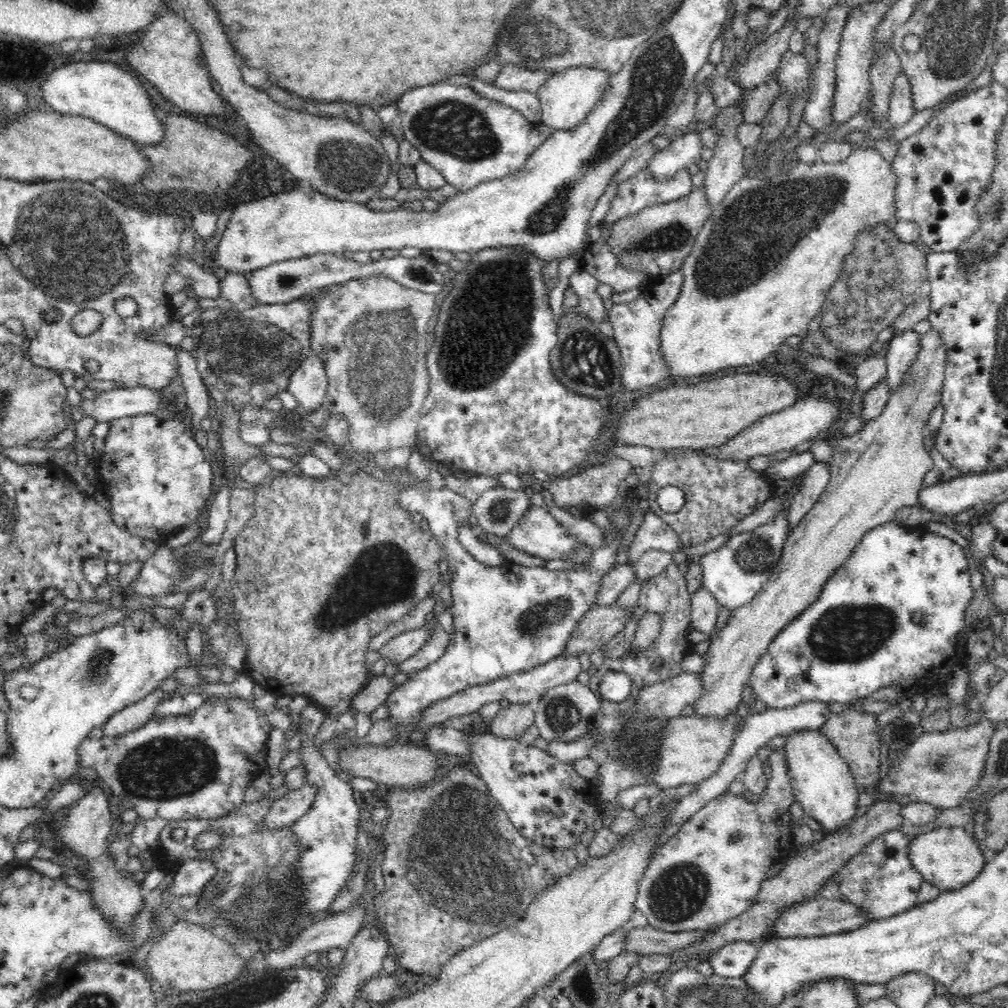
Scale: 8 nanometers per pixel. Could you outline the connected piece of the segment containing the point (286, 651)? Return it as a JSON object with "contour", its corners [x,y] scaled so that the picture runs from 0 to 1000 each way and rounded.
{"contour":[[[361,464],[360,466],[355,466],[355,468],[348,471],[348,477],[343,479],[338,477],[332,472],[327,472],[326,475],[321,475],[316,477],[315,474],[304,472],[297,468],[285,469],[280,471],[272,470],[269,475],[267,475],[260,482],[256,482],[253,485],[253,508],[251,514],[247,517],[247,520],[240,526],[236,533],[233,535],[233,547],[236,558],[234,558],[234,568],[232,569],[231,576],[228,577],[228,587],[230,587],[229,598],[231,599],[231,611],[233,611],[233,616],[240,626],[240,638],[244,642],[243,648],[245,649],[241,665],[253,679],[258,680],[263,686],[275,690],[294,690],[300,689],[306,692],[311,692],[312,699],[319,705],[321,702],[331,702],[335,696],[343,694],[343,692],[348,692],[349,690],[355,689],[359,684],[366,678],[370,673],[369,660],[363,660],[363,648],[365,647],[365,639],[373,632],[378,629],[387,619],[390,617],[395,617],[398,613],[401,613],[416,597],[419,597],[426,589],[429,587],[429,583],[435,579],[438,575],[437,561],[440,560],[442,557],[441,543],[437,540],[437,538],[430,532],[430,529],[422,520],[413,520],[409,516],[410,510],[402,506],[396,500],[396,491],[402,486],[401,481],[389,479],[385,477],[384,474],[376,472],[375,470],[369,469],[366,465]]]}

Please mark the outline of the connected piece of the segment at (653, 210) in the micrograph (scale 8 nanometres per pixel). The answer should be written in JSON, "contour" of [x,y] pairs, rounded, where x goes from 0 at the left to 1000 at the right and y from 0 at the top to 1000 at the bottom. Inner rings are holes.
{"contour":[[[690,186],[683,194],[642,204],[612,218],[607,223],[602,243],[612,262],[623,268],[640,270],[645,275],[673,270],[705,212],[706,206],[701,202],[697,186]]]}

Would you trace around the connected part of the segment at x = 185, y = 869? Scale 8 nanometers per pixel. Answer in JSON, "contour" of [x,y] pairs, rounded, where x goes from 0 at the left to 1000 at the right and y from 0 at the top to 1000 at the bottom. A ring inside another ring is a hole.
{"contour":[[[200,849],[187,853],[177,861],[171,875],[164,883],[167,884],[167,887],[173,887],[173,889],[190,890],[209,875],[214,864],[211,855],[203,853]]]}

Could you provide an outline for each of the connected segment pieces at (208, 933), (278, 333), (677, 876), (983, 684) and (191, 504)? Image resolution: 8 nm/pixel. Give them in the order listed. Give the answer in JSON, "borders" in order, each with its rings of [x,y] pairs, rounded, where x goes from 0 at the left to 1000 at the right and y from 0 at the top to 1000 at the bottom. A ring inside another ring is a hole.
{"borders":[[[[177,914],[150,938],[145,950],[146,960],[151,971],[163,981],[175,985],[211,982],[236,970],[247,954],[235,947],[230,939],[204,919]]],[[[298,296],[284,302],[259,302],[248,307],[234,305],[230,308],[220,308],[214,316],[202,321],[201,330],[191,352],[199,376],[209,392],[209,401],[213,402],[213,414],[219,424],[222,417],[222,397],[227,397],[235,409],[240,407],[242,401],[260,402],[264,397],[274,394],[274,390],[284,387],[292,367],[311,352],[308,318],[312,304],[313,300],[311,298]]],[[[778,740],[767,744],[762,756],[766,770],[752,797],[742,796],[724,786],[716,787],[679,815],[673,825],[655,840],[653,847],[644,855],[634,873],[630,901],[642,910],[647,921],[676,926],[680,923],[708,923],[716,919],[725,911],[740,905],[748,897],[754,877],[761,872],[760,865],[764,863],[764,859],[780,852],[780,843],[788,839],[784,800],[788,798],[789,788]]],[[[883,516],[857,530],[846,547],[840,558],[821,573],[807,599],[780,618],[780,623],[776,623],[746,664],[743,678],[753,701],[777,703],[806,694],[841,698],[903,673],[908,673],[908,681],[904,683],[909,682],[910,686],[927,681],[934,683],[946,662],[958,660],[962,687],[967,688],[956,697],[972,707],[982,683],[998,668],[988,664],[980,652],[972,653],[966,661],[958,659],[958,605],[966,586],[962,582],[960,556],[954,543],[940,534],[924,530],[918,523],[897,523]],[[907,609],[917,609],[917,617],[907,617]]],[[[151,410],[115,415],[110,418],[104,435],[96,461],[101,473],[101,489],[110,497],[109,508],[118,524],[139,534],[154,537],[167,528],[190,521],[199,514],[211,488],[210,464],[202,455],[198,441],[190,435],[186,415],[161,417]]]]}

